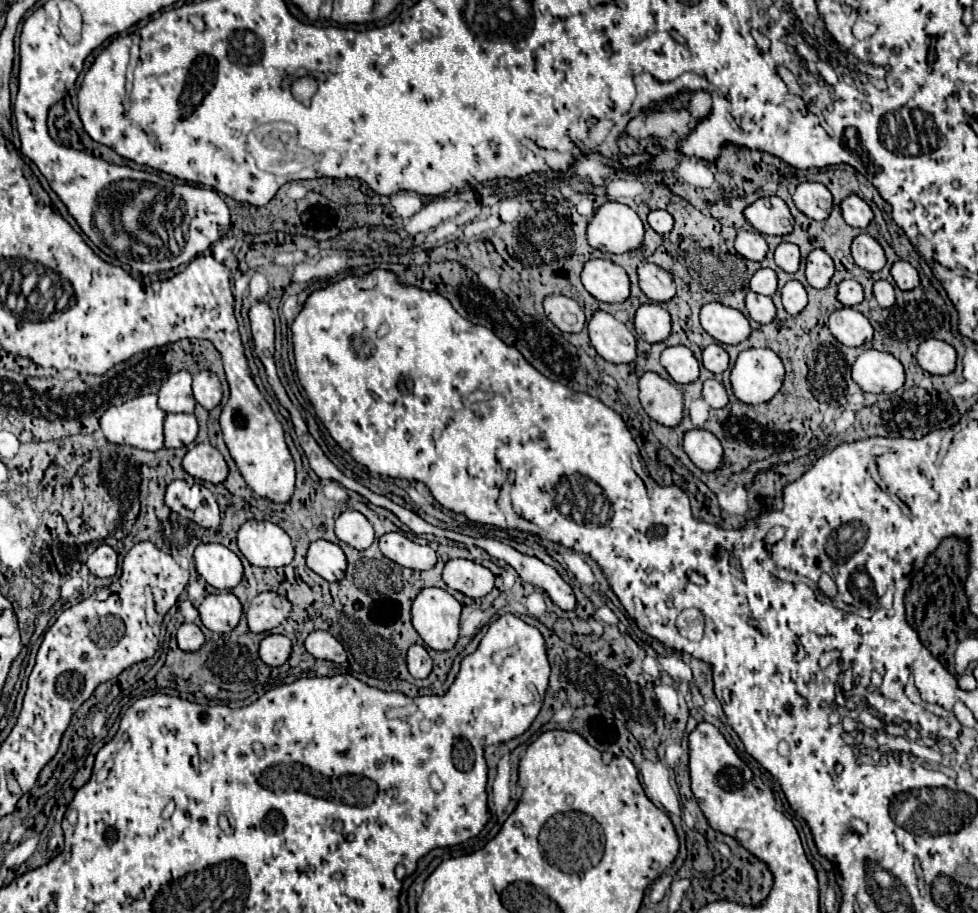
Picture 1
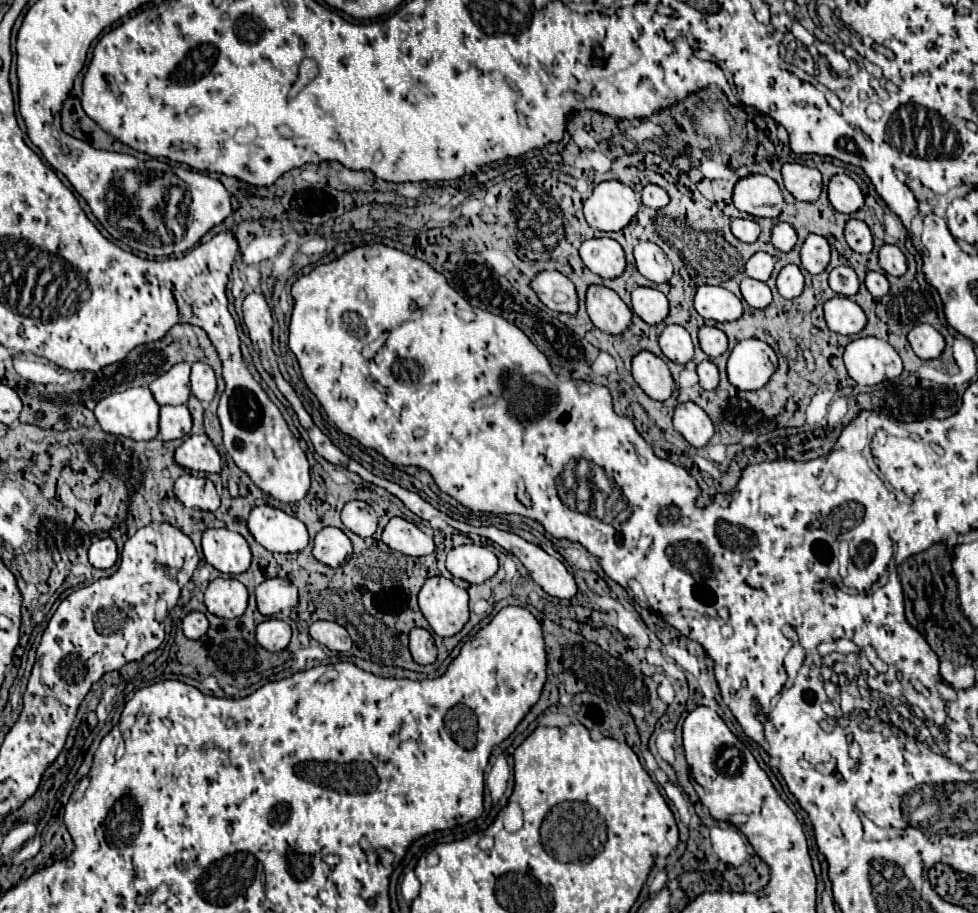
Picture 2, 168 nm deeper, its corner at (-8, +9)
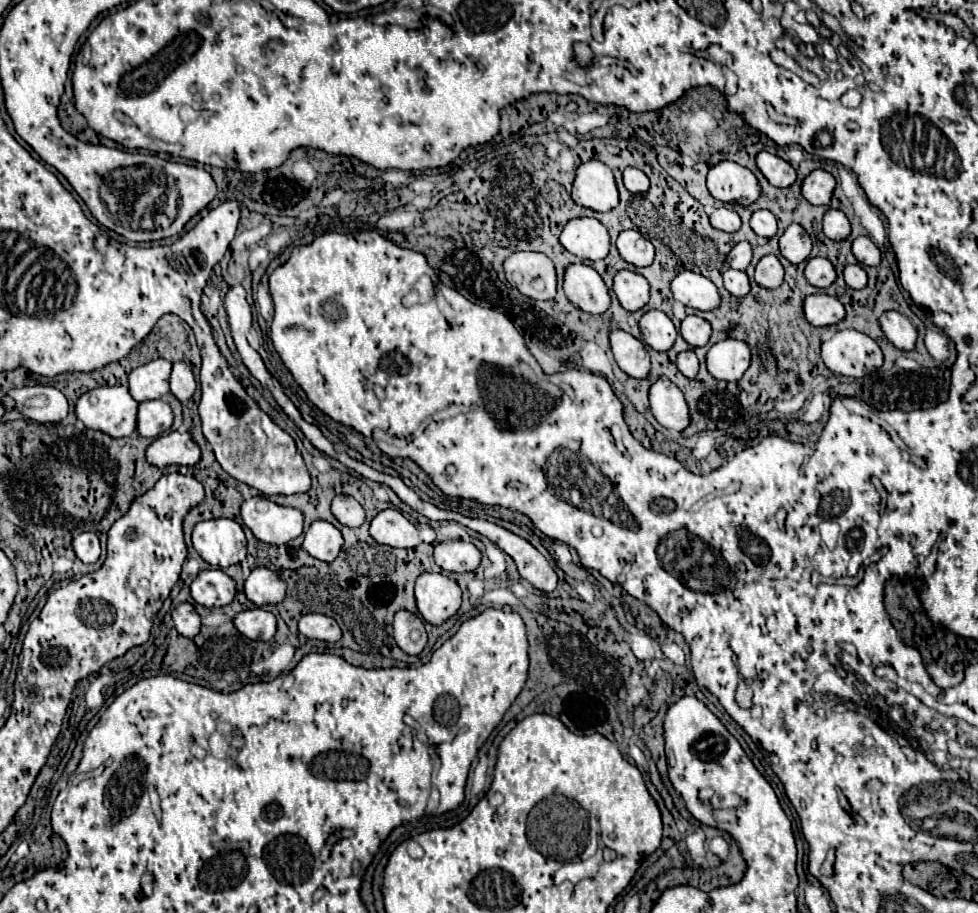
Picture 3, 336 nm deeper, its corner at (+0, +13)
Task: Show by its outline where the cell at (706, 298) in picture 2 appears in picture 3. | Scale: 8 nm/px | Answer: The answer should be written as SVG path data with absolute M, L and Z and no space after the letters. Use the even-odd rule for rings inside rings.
M682 271L672 281L672 293L676 301L698 311L718 309L722 301L716 285L704 275L698 275L694 271Z

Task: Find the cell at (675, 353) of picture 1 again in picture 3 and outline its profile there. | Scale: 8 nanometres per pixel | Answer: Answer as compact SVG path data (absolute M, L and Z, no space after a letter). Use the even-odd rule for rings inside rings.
M664 311L644 313L638 325L642 331L642 339L656 351L668 351L678 337L672 319Z

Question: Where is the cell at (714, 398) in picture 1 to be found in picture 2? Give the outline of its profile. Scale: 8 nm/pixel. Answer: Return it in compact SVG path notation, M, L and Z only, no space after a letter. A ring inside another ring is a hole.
M710 359L698 363L696 373L698 373L698 377L700 377L700 385L702 385L704 389L710 391L712 387L716 387L716 383L718 383L718 369L716 369L716 365L714 365Z

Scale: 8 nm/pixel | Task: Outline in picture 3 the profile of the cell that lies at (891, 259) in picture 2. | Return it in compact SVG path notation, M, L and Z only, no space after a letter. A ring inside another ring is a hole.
M858 237L852 243L852 253L858 259L860 265L866 267L878 267L882 263L882 253L880 249L874 245L874 241L870 237Z

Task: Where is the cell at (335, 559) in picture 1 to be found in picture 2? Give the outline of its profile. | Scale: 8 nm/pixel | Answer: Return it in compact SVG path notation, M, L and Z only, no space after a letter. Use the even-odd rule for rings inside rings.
M324 527L314 539L312 553L320 563L340 567L352 555L352 543L338 527Z

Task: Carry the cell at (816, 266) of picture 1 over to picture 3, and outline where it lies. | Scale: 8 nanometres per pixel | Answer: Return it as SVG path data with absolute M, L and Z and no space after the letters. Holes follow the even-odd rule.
M796 223L790 225L780 237L780 253L792 265L804 263L810 257L810 251L812 251L812 237Z

